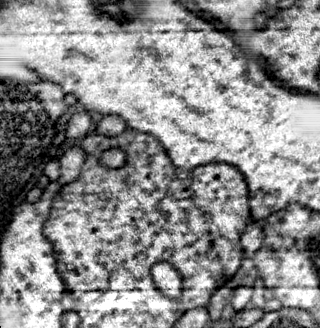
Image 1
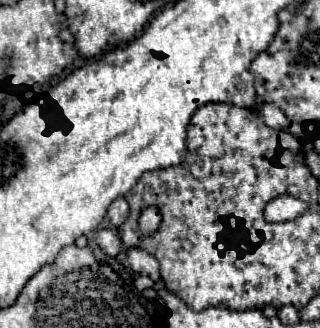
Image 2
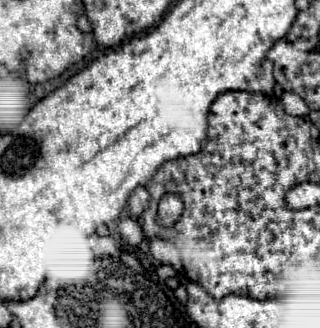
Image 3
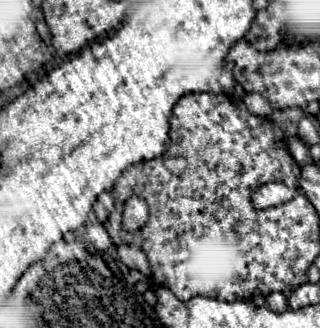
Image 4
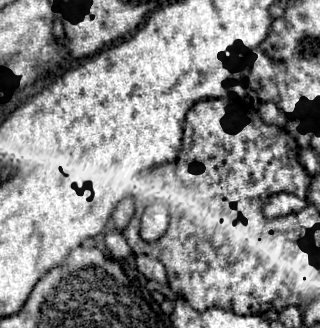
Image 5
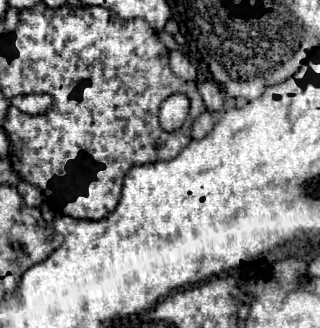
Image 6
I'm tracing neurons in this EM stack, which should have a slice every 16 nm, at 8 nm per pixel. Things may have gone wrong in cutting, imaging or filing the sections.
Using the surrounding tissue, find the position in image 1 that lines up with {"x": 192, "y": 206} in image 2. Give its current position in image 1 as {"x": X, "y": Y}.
{"x": 140, "y": 193}

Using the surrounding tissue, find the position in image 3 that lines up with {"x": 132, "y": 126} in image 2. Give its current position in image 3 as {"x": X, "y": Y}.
{"x": 152, "y": 115}

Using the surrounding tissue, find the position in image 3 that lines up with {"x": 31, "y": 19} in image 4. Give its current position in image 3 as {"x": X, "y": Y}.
{"x": 72, "y": 12}

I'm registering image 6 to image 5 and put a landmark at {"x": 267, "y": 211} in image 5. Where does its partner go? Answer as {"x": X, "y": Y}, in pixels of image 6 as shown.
{"x": 50, "y": 99}

